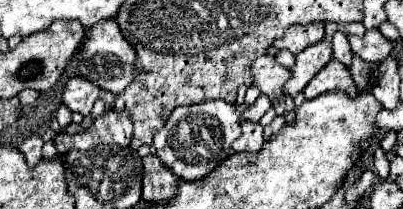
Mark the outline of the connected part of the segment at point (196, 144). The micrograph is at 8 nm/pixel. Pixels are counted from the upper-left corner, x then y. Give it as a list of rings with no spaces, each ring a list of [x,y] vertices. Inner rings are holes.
[[[206,101],[178,107],[172,111],[164,127],[154,135],[156,155],[180,179],[184,181],[204,179],[226,157],[230,157],[232,141],[240,137],[240,123],[238,123],[240,115],[242,109],[236,109],[226,101]]]

